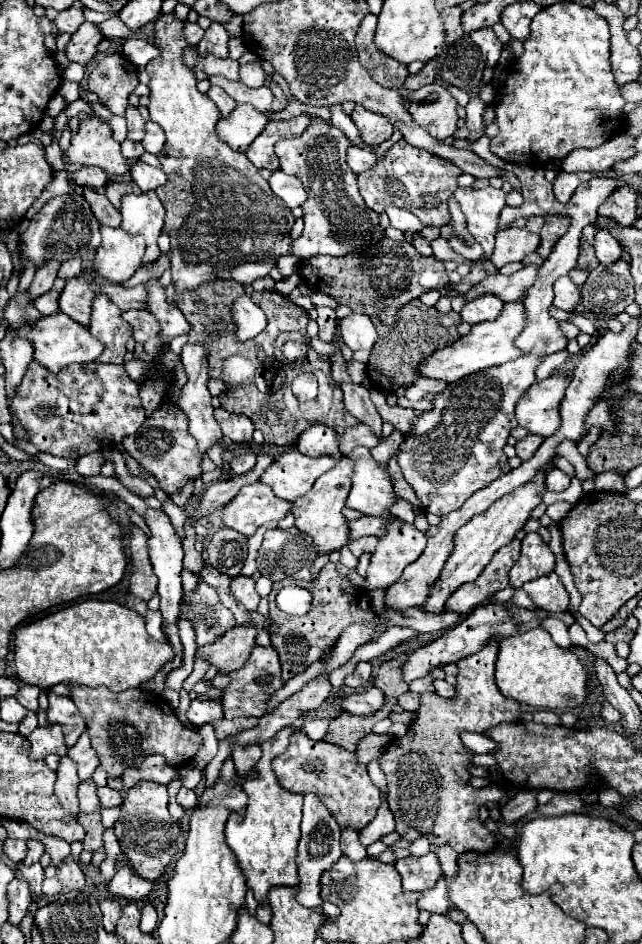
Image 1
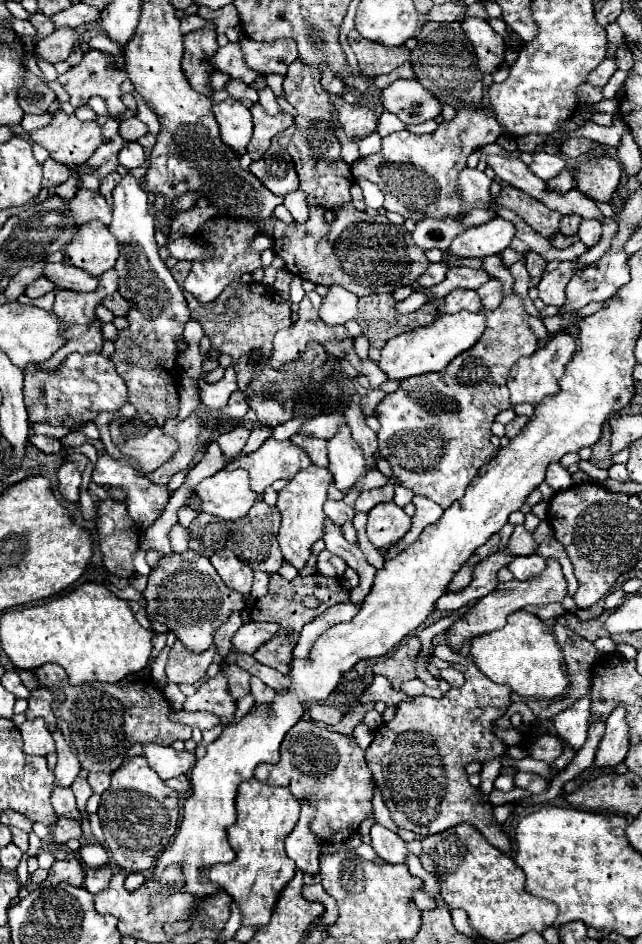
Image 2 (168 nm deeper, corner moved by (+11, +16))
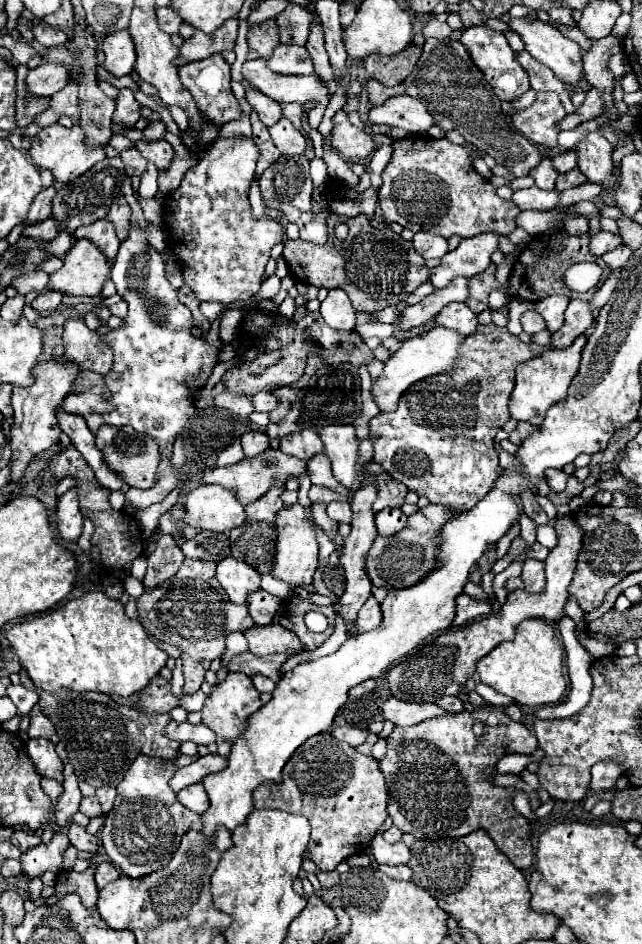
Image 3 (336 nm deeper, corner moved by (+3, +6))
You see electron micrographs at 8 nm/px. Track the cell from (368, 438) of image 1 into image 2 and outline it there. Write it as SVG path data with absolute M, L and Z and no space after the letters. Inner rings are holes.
M314 416L314 418L306 420L300 426L298 434L322 438L322 440L330 440L338 432L338 426L340 424L346 424L344 416Z

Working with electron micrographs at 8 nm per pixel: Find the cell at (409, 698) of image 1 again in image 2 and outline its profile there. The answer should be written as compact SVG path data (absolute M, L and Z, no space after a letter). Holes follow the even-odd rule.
M418 678L414 680L404 680L402 682L402 690L408 696L432 696L432 698L442 698L442 692L438 688L428 688L424 682L420 682Z

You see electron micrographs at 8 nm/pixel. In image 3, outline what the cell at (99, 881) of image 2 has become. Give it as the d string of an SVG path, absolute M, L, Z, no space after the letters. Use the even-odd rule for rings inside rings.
M104 862L96 868L96 886L98 886L98 890L102 890L106 884L114 882L116 878L120 878L120 872L110 862Z

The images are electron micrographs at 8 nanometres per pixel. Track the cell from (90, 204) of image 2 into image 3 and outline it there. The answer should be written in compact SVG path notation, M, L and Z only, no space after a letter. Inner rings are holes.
M102 218L100 222L92 222L92 226L80 226L74 232L74 236L92 240L106 254L106 258L110 262L114 260L114 256L118 252L118 246L120 246L116 230L112 228L112 222L108 222L108 218Z

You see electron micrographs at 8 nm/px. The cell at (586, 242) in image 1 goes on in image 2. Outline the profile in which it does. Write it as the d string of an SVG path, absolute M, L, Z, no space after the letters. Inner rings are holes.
M572 214L572 216L562 216L562 218L560 218L560 232L562 232L564 236L572 236L572 234L578 232L580 222L582 222L582 218L576 216L576 214Z

